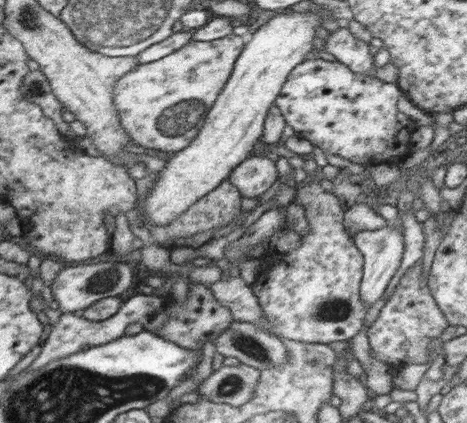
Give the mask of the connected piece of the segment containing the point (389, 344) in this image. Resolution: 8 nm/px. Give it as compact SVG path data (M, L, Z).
M417 261L409 269L367 330L372 356L385 362L394 374L403 366L427 363L428 344L450 325L432 298L426 277L420 277L421 264Z

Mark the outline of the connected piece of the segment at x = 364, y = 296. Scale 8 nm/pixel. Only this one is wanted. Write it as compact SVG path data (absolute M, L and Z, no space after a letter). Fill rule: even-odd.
M390 223L378 230L361 230L355 234L354 241L363 256L363 277L359 288L361 302L370 308L386 292L392 276L396 274L396 270L401 265L405 249L403 228L402 226L393 227Z

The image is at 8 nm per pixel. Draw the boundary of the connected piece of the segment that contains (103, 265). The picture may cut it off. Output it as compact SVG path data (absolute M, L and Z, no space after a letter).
M114 260L100 261L96 264L64 267L58 272L49 290L60 303L62 313L80 314L94 302L104 297L119 296L132 284L132 268L126 263Z

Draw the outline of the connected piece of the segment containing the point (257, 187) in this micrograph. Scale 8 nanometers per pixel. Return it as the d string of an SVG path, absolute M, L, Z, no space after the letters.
M264 156L249 157L235 169L229 180L244 197L261 196L277 180L275 162Z

